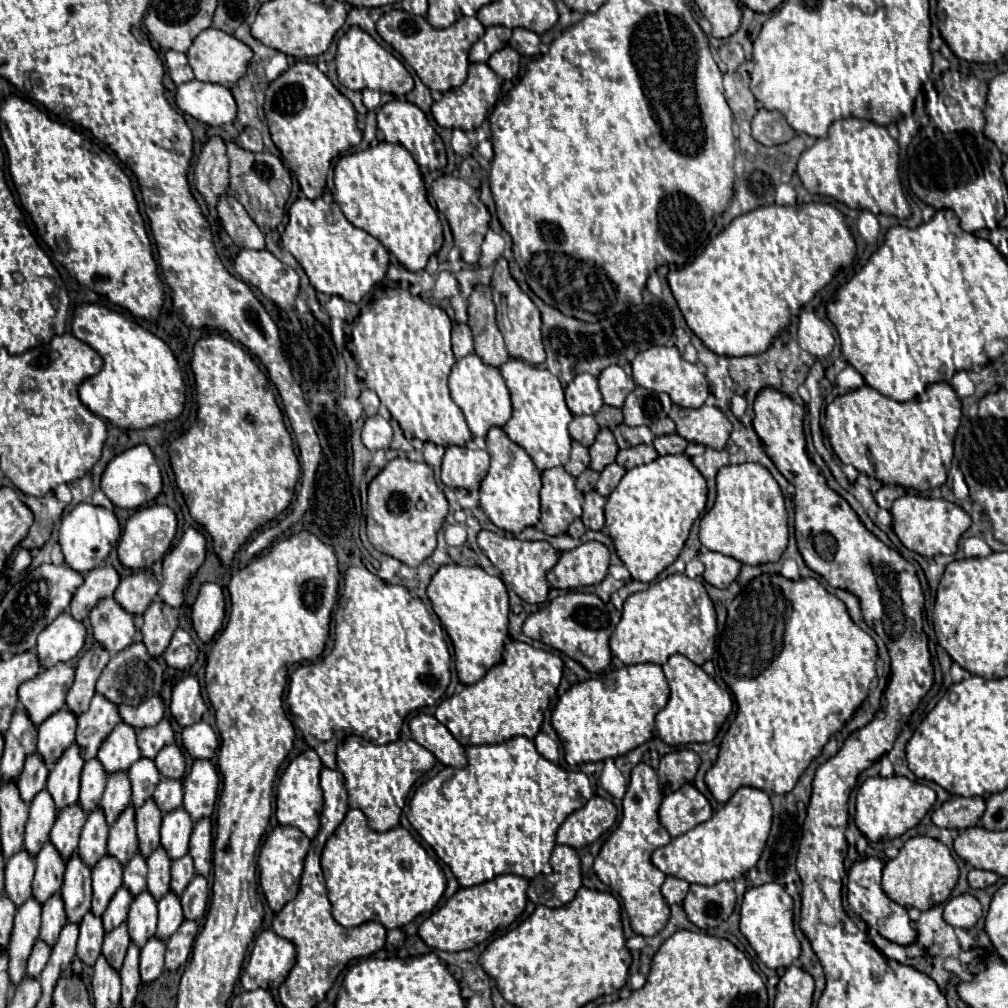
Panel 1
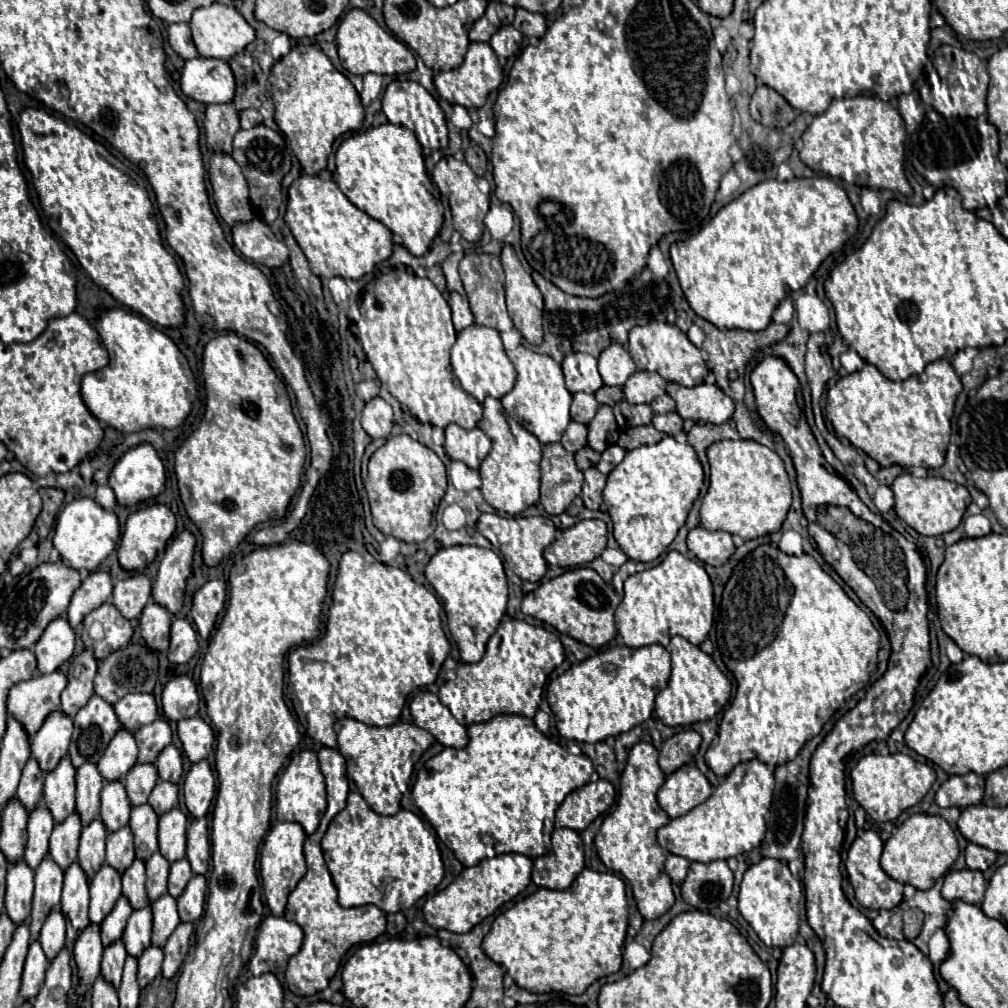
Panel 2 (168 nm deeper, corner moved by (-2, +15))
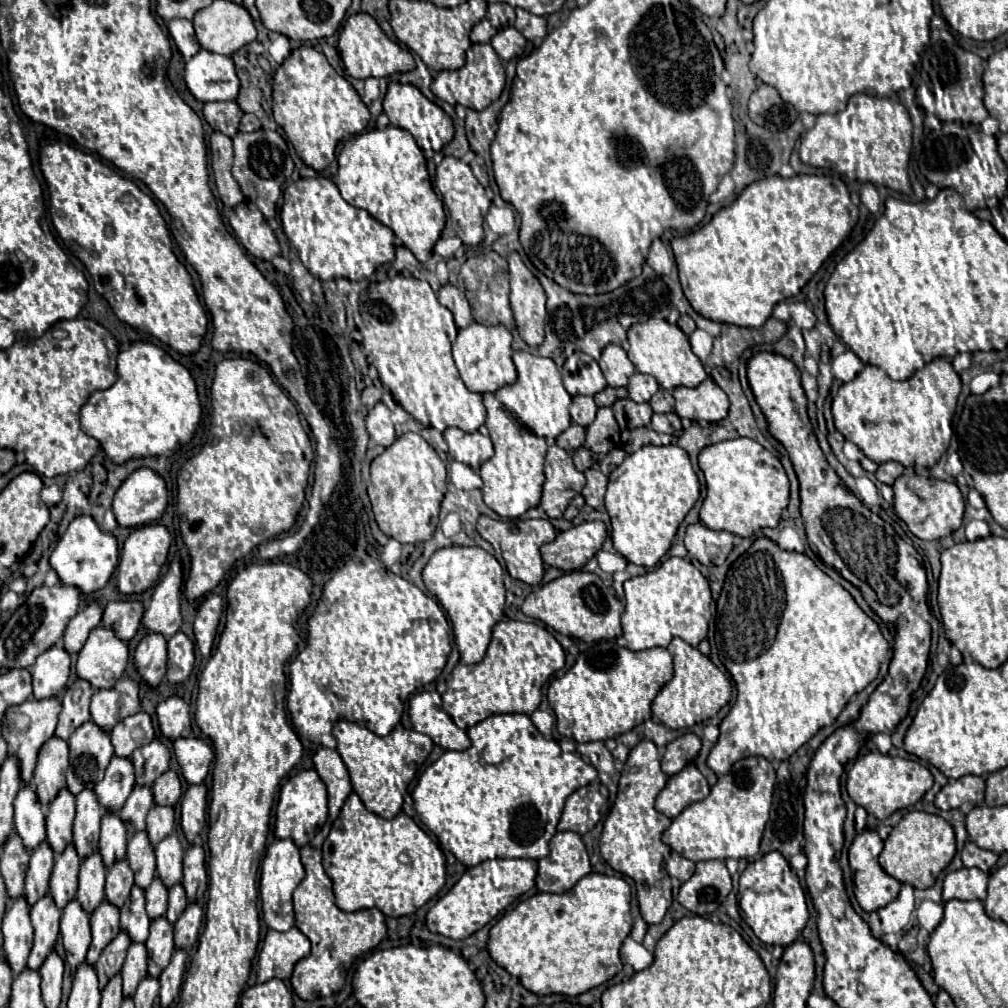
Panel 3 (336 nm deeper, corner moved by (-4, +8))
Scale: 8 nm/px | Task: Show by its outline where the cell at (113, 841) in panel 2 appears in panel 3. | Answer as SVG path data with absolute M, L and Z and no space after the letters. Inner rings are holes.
M125 860L117 862L109 872L107 872L107 882L105 882L105 900L109 904L121 908L125 900L129 898L129 892L133 888L133 872Z

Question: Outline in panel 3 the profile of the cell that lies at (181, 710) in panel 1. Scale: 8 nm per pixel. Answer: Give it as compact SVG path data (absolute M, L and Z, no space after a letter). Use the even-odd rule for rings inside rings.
M171 696L163 700L157 706L157 722L159 730L165 738L177 740L187 738L191 734L191 718L189 718L189 706L183 698Z

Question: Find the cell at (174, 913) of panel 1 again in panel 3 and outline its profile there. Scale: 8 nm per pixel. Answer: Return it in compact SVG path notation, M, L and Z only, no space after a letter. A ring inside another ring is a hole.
M157 918L151 922L151 934L145 942L147 946L147 964L149 976L159 976L163 968L169 964L175 944L173 944L173 926L165 918Z

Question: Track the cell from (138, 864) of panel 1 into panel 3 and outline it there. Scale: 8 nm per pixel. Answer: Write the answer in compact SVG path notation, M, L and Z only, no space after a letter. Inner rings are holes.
M139 886L131 890L131 900L121 908L121 930L129 934L131 942L145 942L149 936L149 924L151 920L147 918L145 912L145 896Z

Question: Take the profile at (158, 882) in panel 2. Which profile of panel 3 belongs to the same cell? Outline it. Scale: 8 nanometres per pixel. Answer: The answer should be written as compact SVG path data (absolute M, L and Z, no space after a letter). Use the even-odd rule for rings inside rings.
M155 876L151 886L145 890L145 900L147 900L147 916L151 920L155 920L155 918L165 914L165 908L167 908L167 888L161 882L159 876Z

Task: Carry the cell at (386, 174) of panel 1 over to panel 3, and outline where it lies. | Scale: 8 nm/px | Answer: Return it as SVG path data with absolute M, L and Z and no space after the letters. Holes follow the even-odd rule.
M387 126L383 130L361 132L343 144L337 160L339 160L339 172L337 172L335 184L341 196L351 206L367 210L381 224L389 226L395 232L395 236L401 238L401 242L415 254L419 262L427 262L445 226L445 212L442 200L438 198L436 192L433 192L431 178L427 172L427 161L421 148L415 144L413 136L405 132L403 128L395 128L395 126Z

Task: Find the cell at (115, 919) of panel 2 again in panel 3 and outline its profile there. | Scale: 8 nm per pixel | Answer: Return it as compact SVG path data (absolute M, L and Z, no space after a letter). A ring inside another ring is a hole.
M119 932L119 936L101 952L101 958L95 966L97 978L99 978L99 988L105 988L105 984L121 972L129 944L131 944L129 936L125 932Z

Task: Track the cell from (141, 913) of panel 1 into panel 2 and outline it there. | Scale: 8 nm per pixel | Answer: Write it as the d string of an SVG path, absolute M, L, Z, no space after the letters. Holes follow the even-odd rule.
M151 901L143 905L143 909L135 909L127 921L127 927L123 931L125 949L129 955L139 957L147 945L151 945L151 927L153 927L153 909Z

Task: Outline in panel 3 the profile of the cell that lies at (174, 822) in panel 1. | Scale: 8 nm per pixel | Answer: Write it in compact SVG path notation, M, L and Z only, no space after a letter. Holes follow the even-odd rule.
M175 832L155 846L155 856L157 856L157 876L163 880L163 884L167 888L171 888L173 884L179 884L183 876L183 870L181 870L183 848Z

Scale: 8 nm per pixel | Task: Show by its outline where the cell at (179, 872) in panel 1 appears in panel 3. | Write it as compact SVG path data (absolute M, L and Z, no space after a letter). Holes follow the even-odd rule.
M175 884L169 888L169 910L165 914L165 918L175 924L175 920L183 914L183 910L187 908L187 896L181 884Z

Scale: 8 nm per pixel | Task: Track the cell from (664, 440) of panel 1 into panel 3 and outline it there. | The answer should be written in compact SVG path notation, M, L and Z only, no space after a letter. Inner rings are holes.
M667 412L667 414L653 414L651 418L651 428L655 432L665 432L665 434L681 434L681 420L675 412Z

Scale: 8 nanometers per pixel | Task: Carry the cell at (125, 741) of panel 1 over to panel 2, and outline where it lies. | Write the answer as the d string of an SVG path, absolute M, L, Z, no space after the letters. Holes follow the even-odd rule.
M121 727L119 733L115 733L115 737L111 739L111 743L107 745L103 757L97 763L99 773L107 781L123 779L125 773L135 763L137 763L137 743L135 743L135 737L133 737L133 733L129 729Z

